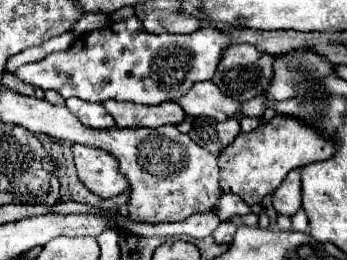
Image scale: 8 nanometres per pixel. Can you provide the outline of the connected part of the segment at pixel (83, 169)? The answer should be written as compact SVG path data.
M75 143L71 151L79 179L91 193L109 199L129 189L129 183L119 173L117 159L111 153L79 143Z

